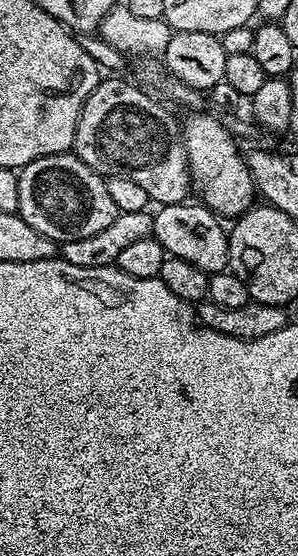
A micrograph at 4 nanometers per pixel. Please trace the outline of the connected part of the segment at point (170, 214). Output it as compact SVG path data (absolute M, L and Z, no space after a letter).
M199 202L161 204L152 218L152 235L168 256L182 258L182 262L190 262L198 270L211 274L225 271L230 258L229 229L220 224L223 224L221 217Z

